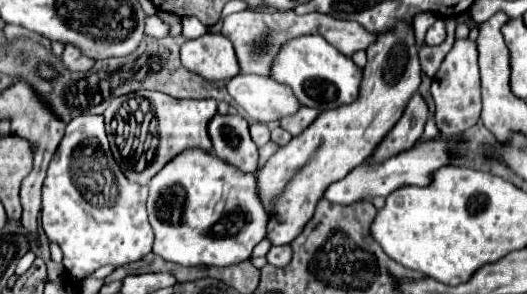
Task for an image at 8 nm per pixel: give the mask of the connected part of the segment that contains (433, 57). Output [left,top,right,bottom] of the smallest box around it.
[418,17,456,77]

